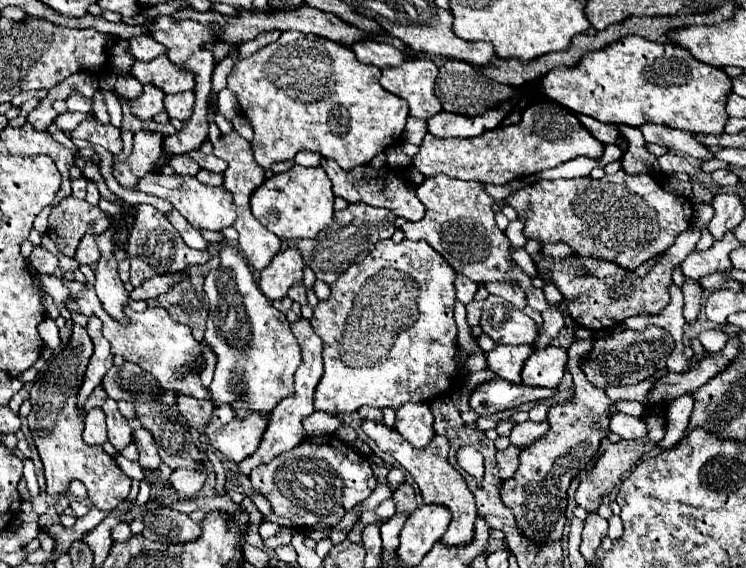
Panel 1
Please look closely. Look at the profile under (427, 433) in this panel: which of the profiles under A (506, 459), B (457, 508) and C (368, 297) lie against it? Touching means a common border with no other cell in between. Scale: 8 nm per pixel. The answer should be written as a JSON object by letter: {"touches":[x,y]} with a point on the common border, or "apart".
{"A":"apart","B":{"touches":[410,443]},"C":{"touches":[412,402]}}

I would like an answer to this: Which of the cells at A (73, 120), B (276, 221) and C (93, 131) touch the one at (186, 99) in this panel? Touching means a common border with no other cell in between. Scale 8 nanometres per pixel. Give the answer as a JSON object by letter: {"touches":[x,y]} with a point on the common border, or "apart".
{"A":"apart","B":"apart","C":"apart"}

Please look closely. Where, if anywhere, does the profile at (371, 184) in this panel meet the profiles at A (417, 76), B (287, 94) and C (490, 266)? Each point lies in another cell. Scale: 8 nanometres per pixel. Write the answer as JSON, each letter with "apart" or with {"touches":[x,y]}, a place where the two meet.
{"A":"apart","B":{"touches":[340,166]},"C":{"touches":[422,203]}}

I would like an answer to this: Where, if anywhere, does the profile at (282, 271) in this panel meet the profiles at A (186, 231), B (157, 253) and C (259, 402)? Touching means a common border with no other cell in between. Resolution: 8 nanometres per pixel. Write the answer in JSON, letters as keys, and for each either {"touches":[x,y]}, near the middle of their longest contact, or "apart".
{"A":"apart","B":"apart","C":{"touches":[260,289]}}

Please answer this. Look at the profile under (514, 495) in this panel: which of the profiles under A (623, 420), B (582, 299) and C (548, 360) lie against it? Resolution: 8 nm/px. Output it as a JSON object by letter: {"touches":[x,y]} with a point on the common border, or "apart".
{"A":{"touches":[609,421]},"B":{"touches":[585,328]},"C":{"touches":[567,357]}}

